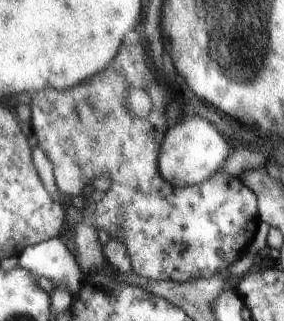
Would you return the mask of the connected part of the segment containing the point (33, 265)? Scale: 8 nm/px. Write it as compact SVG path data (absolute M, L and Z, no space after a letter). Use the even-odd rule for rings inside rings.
M60 238L46 240L46 243L26 247L22 251L18 265L26 267L26 271L34 271L38 277L46 277L60 285L62 281L68 283L70 291L80 289L80 269L74 263L74 257L66 249L70 247Z

